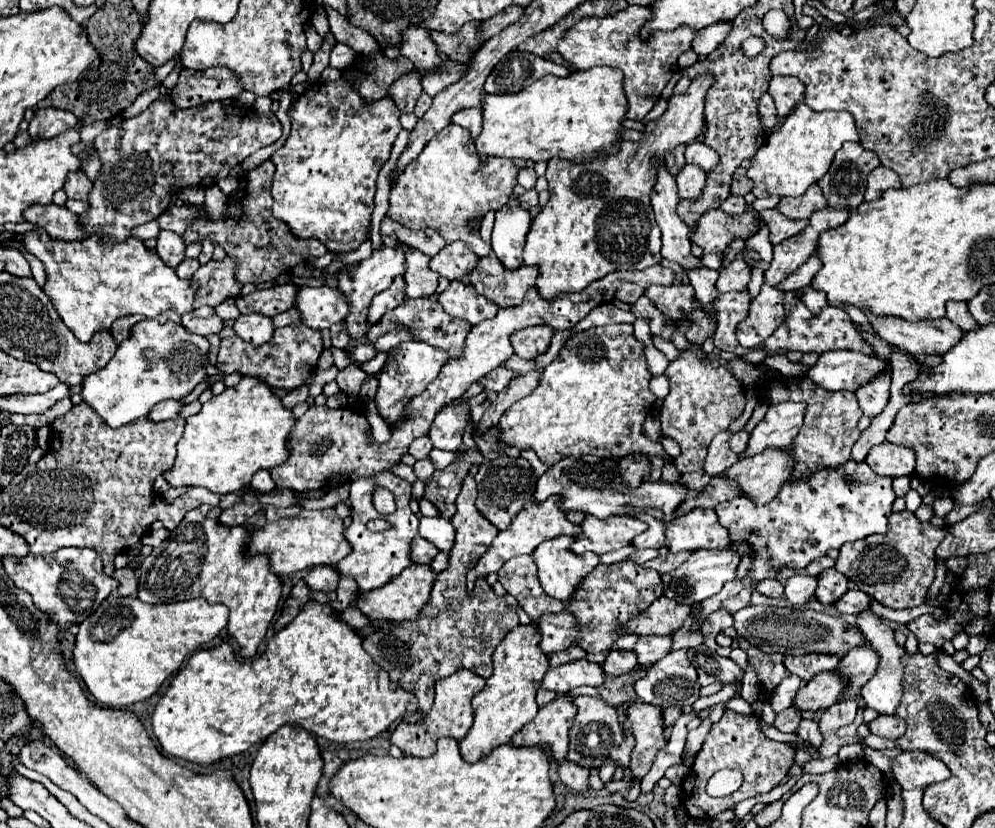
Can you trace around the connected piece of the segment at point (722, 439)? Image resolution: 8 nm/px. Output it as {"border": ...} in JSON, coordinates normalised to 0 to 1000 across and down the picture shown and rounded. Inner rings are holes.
{"border":[[[725,521],[721,528],[717,528],[715,537],[713,537],[713,545],[711,545],[711,552],[709,552],[709,562],[707,562],[707,569],[715,576],[727,571],[729,566],[733,566],[743,552],[735,547],[733,542],[733,523],[731,521]]]}

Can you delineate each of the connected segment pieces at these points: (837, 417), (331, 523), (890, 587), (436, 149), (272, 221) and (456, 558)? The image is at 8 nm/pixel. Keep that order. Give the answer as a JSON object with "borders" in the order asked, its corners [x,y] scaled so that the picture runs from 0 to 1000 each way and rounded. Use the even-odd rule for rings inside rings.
{"borders":[[[[747,434],[737,436],[731,446],[735,448],[735,453],[741,460],[745,460],[747,467],[757,463],[759,472],[763,475],[763,482],[771,489],[779,489],[779,487],[787,487],[787,484],[807,484],[811,489],[807,516],[793,540],[793,550],[797,552],[797,557],[801,557],[795,569],[793,581],[811,579],[825,566],[839,566],[853,554],[855,540],[859,537],[859,533],[865,525],[861,518],[861,508],[867,504],[867,496],[861,487],[859,475],[853,475],[853,472],[833,475],[833,472],[825,470],[823,465],[819,465],[809,453],[791,455],[791,453],[785,453],[783,448],[771,446],[769,441],[759,441],[759,438],[753,441]],[[769,453],[773,453],[773,455],[769,455]]],[[[305,615],[298,624],[284,624],[280,629],[268,629],[264,636],[254,639],[246,668],[268,670],[270,685],[276,694],[290,694],[317,682],[339,682],[351,670],[351,656],[345,649],[345,629],[335,615],[309,617]]],[[[916,617],[895,620],[895,636],[885,646],[851,656],[845,661],[839,687],[845,690],[867,716],[889,733],[910,736],[930,728],[934,707],[940,699],[940,663],[948,653],[952,639],[922,629]]],[[[449,151],[395,221],[389,262],[395,262],[395,267],[415,279],[431,274],[439,277],[449,296],[455,291],[467,291],[477,308],[485,310],[487,306],[493,306],[493,296],[483,289],[479,277],[471,277],[471,267],[510,248],[518,223],[520,202],[516,194],[495,192],[483,199],[473,163],[461,151]]],[[[266,194],[254,207],[246,209],[244,221],[238,228],[238,236],[232,233],[228,238],[230,260],[226,260],[222,267],[212,267],[206,248],[198,248],[198,255],[202,255],[202,262],[198,262],[198,267],[194,267],[182,284],[182,289],[188,296],[202,293],[208,286],[214,291],[214,296],[222,296],[228,310],[234,310],[238,315],[236,339],[242,344],[248,344],[248,342],[260,344],[266,339],[274,339],[284,330],[292,330],[296,320],[309,318],[309,313],[323,310],[329,306],[327,296],[323,296],[319,289],[294,286],[294,281],[290,281],[290,274],[272,260],[274,238],[270,228],[272,228],[274,209],[276,209],[276,199],[272,194]]],[[[467,576],[463,595],[459,600],[459,620],[453,632],[457,636],[457,658],[451,665],[451,682],[437,697],[433,721],[423,736],[417,750],[393,750],[391,755],[379,755],[379,762],[365,769],[365,784],[371,793],[391,813],[391,822],[401,825],[405,835],[419,842],[419,859],[429,861],[435,851],[435,825],[439,820],[451,818],[461,808],[471,808],[477,815],[489,820],[495,813],[493,791],[502,774],[522,755],[522,745],[516,733],[512,733],[495,711],[485,702],[477,704],[475,714],[469,714],[467,694],[479,682],[483,670],[491,663],[493,653],[499,649],[502,639],[491,634],[477,612],[479,586],[475,576]]]]}

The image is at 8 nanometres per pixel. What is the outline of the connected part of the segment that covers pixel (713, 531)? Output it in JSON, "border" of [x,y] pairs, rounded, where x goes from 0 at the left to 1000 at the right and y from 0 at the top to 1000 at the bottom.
{"border":[[[696,615],[680,629],[668,632],[668,658],[662,663],[668,668],[696,665],[703,661],[723,661],[735,658],[733,644],[725,639],[721,620],[717,615]]]}

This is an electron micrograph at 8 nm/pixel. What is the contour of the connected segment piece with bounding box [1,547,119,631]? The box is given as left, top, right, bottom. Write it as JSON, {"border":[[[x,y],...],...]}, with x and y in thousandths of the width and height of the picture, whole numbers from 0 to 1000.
{"border":[[[59,663],[51,670],[25,670],[25,673],[3,673],[1,675],[7,694],[11,697],[13,707],[17,711],[23,711],[31,716],[33,728],[39,738],[47,740],[49,750],[59,755],[61,762],[67,760],[67,755],[83,752],[99,731],[104,723],[110,721],[114,711],[120,709],[120,704],[114,697],[108,697],[104,692],[102,673],[93,668],[91,663]]]}

